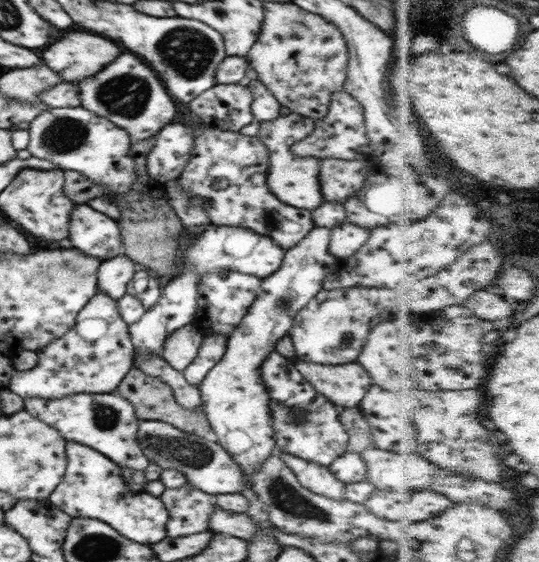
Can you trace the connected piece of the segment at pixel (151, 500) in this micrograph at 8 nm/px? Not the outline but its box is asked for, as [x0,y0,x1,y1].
[47,440,170,544]

